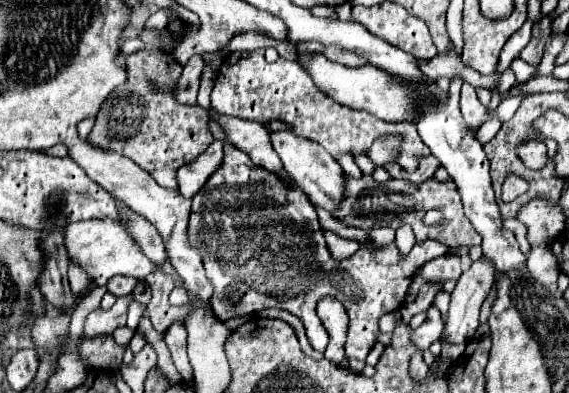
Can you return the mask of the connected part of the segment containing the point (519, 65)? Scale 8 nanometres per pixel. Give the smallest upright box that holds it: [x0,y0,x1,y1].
[511,58,536,82]

